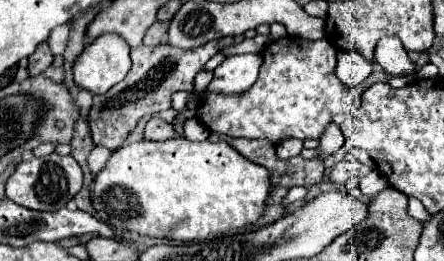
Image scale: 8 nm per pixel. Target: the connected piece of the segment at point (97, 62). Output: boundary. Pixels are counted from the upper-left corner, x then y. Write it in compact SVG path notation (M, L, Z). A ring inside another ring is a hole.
M104 33L76 57L74 83L92 95L104 95L130 71L130 45L116 33Z

